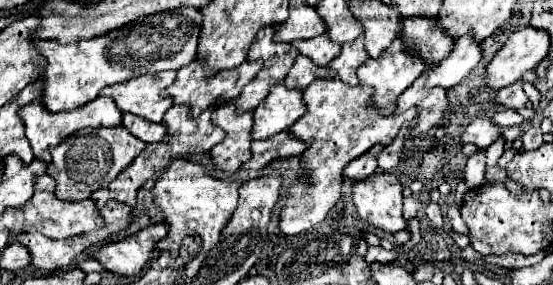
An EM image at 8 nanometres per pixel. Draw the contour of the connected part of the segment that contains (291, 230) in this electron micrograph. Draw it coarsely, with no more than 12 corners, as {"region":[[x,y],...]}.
{"region":[[315,80],[289,132],[305,142],[279,230],[319,224],[343,168],[387,146],[401,116],[367,112],[369,88]]}

